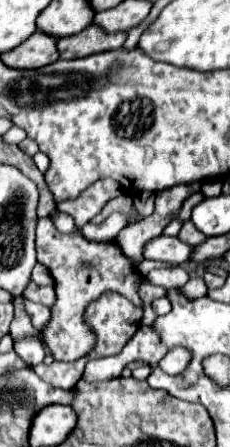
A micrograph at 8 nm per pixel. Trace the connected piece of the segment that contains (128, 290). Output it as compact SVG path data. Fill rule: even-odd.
M104 178L94 182L82 196L76 200L64 201L64 207L76 220L76 228L70 234L62 234L54 228L50 218L40 218L36 228L36 250L38 250L38 262L44 264L50 270L50 276L54 278L54 290L56 290L56 304L52 308L52 320L48 328L42 332L42 338L46 346L50 348L54 360L78 360L86 356L96 346L96 334L90 330L90 326L84 320L84 310L90 302L100 298L104 292L118 292L126 296L134 306L144 306L144 302L138 296L138 286L142 282L142 274L138 268L122 254L120 246L116 242L90 242L82 234L82 226L88 224L108 200L122 194L122 186L116 180Z

